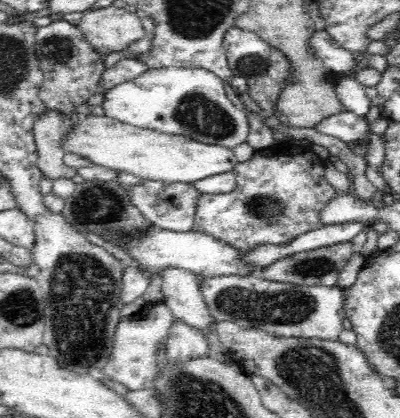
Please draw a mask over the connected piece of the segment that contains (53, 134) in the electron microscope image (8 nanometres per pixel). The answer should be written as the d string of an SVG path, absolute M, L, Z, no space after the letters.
M45 109L36 116L32 126L34 143L38 155L38 167L45 178L57 177L73 178L76 169L64 164L63 151L58 142L60 138L73 126L70 115L55 109Z

